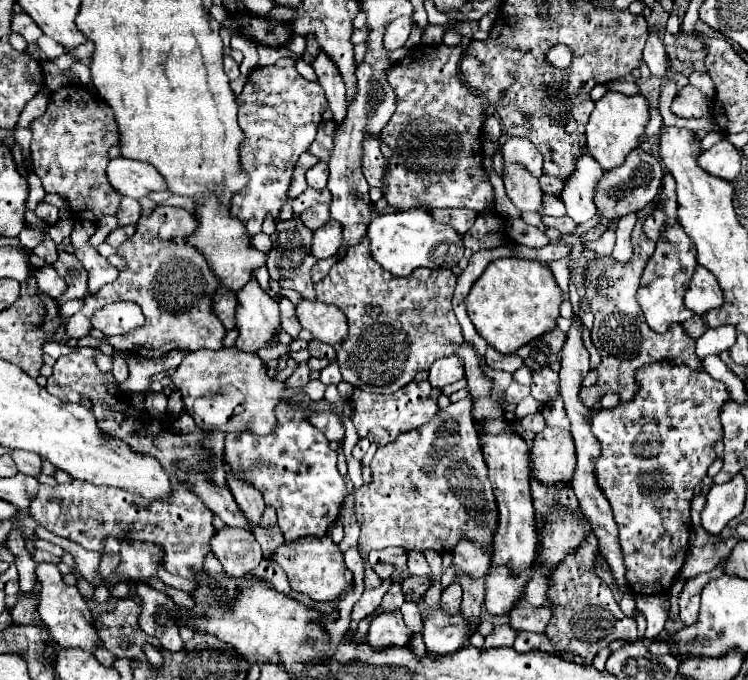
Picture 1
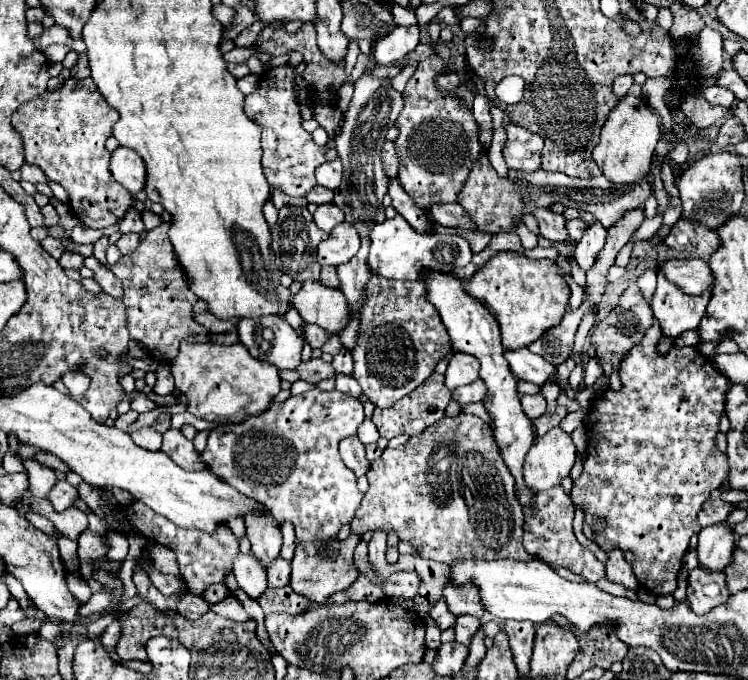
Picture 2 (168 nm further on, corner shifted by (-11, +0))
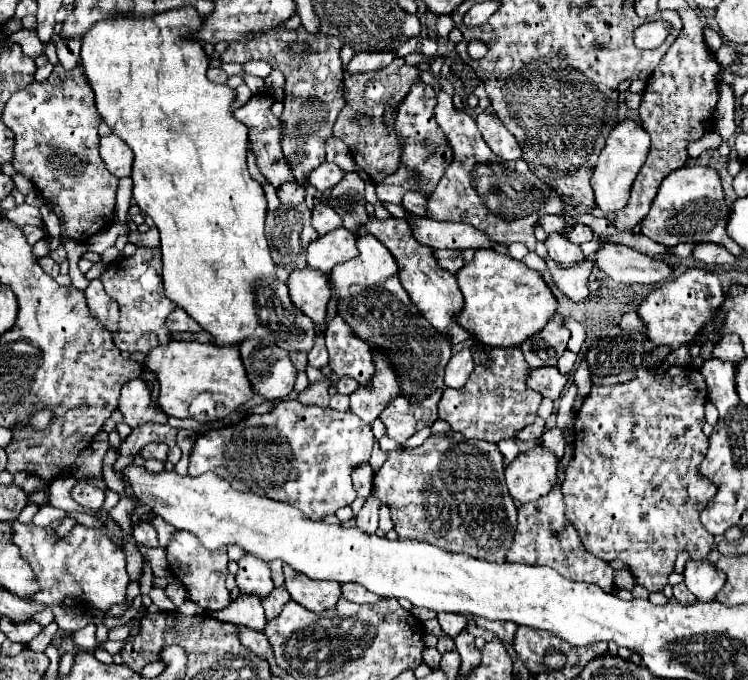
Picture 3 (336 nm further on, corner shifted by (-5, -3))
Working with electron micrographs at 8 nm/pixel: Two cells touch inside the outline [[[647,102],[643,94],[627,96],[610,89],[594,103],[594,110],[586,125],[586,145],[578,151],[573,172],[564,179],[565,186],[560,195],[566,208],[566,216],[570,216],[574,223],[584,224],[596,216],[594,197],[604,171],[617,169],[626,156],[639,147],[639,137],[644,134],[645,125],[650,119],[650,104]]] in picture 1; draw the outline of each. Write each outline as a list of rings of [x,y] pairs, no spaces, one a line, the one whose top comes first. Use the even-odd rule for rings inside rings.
[[[608,90],[606,94],[594,103],[589,121],[586,125],[586,148],[604,171],[611,171],[621,166],[626,156],[634,148],[639,147],[639,137],[644,134],[645,125],[650,119],[650,104],[643,94],[627,96],[621,92]]]
[[[586,146],[578,151],[573,172],[564,179],[565,186],[560,195],[566,216],[570,216],[574,223],[584,224],[596,216],[594,197],[603,174],[603,168],[588,154]]]

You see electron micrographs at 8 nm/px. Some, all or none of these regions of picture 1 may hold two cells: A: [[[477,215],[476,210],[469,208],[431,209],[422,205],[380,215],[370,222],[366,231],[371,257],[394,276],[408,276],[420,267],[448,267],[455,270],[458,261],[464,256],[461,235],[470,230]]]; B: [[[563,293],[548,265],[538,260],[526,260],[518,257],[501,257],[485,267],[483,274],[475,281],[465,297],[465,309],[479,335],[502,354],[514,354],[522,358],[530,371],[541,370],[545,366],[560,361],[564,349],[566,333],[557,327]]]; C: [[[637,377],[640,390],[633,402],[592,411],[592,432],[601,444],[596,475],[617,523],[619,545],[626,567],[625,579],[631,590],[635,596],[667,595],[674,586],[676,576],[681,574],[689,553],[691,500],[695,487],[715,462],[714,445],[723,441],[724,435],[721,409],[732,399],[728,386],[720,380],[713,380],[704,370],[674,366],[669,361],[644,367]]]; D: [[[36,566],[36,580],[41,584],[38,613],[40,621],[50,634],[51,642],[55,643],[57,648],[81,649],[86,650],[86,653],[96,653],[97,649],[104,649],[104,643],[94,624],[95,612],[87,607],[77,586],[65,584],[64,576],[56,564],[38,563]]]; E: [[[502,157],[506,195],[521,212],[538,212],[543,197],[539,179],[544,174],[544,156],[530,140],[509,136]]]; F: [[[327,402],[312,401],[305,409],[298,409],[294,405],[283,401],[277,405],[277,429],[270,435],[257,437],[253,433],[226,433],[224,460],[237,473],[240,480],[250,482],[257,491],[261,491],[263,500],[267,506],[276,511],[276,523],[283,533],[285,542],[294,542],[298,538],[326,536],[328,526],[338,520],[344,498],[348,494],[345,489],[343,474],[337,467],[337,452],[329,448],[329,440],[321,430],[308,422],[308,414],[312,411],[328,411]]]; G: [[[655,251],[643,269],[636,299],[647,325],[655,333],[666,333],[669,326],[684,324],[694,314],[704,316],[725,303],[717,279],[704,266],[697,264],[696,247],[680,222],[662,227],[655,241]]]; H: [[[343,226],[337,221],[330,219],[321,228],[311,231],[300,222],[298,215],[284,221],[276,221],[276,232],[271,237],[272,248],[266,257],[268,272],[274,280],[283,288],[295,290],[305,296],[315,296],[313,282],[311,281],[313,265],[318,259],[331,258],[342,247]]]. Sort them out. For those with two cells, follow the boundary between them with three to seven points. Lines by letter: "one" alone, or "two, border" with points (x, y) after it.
A: two, border (431, 209), (432, 215), (438, 221), (450, 225), (460, 235)
B: two, border (556, 327), (526, 342), (516, 352)
C: one
D: one
E: two, border (504, 161), (520, 162), (538, 179)
F: one
G: two, border (697, 264), (695, 266), (695, 273), (691, 277), (683, 297), (684, 305), (694, 313)
H: two, border (314, 231), (309, 247), (310, 251), (318, 258)

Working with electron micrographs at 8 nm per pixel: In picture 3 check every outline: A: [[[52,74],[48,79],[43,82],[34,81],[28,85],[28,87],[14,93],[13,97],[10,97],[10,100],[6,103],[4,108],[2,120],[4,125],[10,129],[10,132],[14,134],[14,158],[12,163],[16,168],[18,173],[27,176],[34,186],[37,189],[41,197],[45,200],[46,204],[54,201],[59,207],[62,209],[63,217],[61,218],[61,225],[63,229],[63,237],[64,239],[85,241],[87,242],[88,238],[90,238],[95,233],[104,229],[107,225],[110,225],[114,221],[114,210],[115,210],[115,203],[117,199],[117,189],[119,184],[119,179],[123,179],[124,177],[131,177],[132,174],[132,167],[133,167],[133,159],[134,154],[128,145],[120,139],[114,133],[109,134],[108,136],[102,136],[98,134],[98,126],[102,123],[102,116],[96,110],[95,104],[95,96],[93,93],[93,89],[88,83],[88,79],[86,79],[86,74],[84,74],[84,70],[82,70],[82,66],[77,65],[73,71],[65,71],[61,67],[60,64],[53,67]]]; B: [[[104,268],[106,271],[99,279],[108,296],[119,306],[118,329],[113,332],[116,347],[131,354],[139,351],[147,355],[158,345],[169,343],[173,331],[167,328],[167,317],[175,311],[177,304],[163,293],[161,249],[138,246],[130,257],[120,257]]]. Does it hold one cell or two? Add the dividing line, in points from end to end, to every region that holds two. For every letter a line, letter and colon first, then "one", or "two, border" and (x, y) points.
A: two, border (100, 137), (98, 146), (99, 157), (105, 168), (118, 180)
B: one

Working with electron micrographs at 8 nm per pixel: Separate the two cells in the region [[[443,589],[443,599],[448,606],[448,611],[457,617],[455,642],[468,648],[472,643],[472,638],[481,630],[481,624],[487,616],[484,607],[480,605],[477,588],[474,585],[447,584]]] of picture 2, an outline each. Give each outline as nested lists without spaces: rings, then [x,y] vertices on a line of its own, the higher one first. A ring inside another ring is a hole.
[[[447,584],[443,589],[443,599],[452,615],[456,617],[469,615],[481,620],[486,618],[487,615],[484,607],[480,605],[480,596],[477,594],[476,586]]]
[[[469,615],[457,617],[455,622],[455,642],[468,648],[472,643],[472,638],[477,636],[477,633],[481,630],[482,622],[483,620]]]

